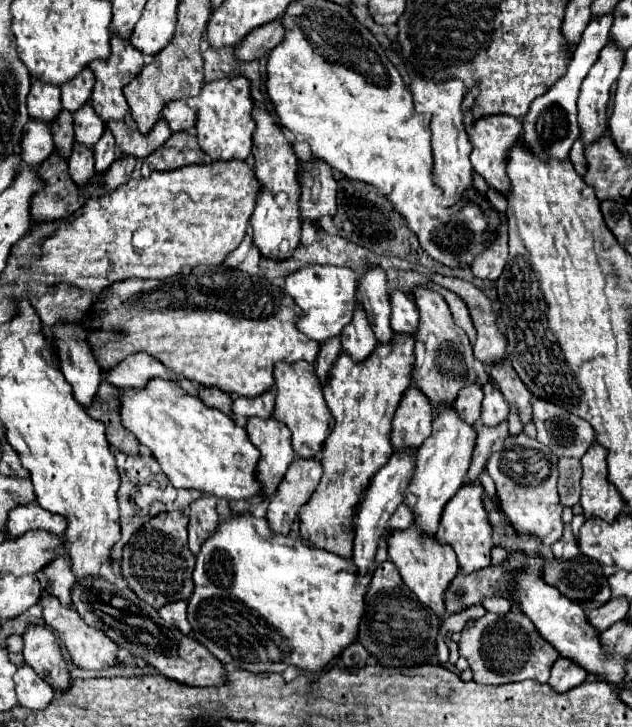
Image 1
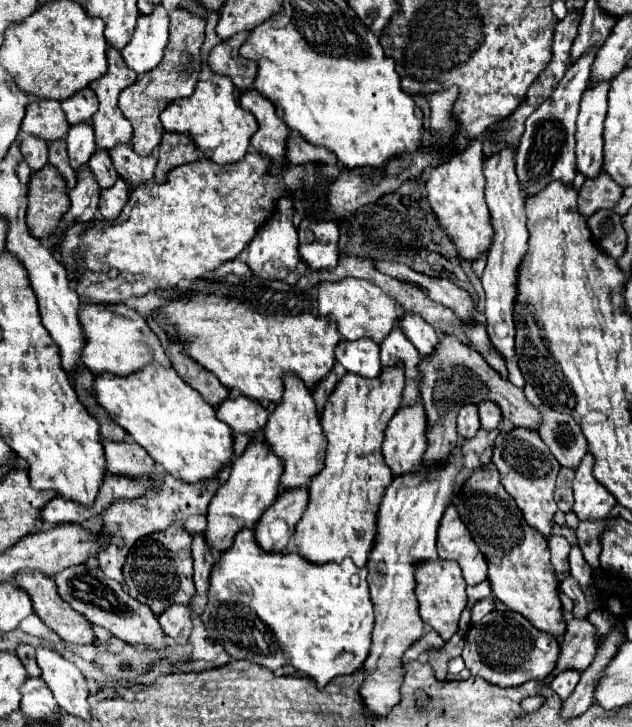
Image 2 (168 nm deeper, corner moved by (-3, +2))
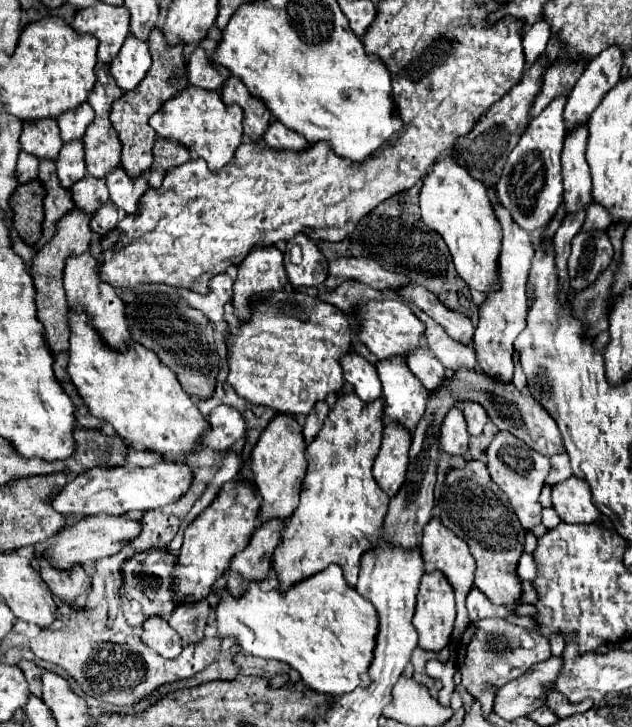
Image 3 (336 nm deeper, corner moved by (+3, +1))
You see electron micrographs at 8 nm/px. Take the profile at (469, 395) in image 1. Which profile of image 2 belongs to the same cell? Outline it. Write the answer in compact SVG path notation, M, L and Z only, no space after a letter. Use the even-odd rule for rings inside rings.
M466 404L458 412L458 434L462 438L472 438L480 430L478 408L474 404Z

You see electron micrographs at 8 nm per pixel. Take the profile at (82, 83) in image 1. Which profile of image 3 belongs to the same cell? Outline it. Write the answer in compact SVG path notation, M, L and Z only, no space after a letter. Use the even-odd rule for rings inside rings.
M82 103L78 109L62 113L62 117L58 117L62 141L82 139L86 133L86 127L92 123L92 119L94 119L94 111L90 109L88 103Z

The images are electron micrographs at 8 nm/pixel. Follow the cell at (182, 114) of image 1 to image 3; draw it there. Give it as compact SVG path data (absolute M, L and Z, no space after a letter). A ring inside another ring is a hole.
M190 85L174 99L166 101L149 119L149 124L158 137L174 139L180 145L186 145L186 149L194 149L194 153L202 157L212 171L218 171L234 157L234 151L242 143L242 121L242 109L238 105L224 105L218 91L206 91Z

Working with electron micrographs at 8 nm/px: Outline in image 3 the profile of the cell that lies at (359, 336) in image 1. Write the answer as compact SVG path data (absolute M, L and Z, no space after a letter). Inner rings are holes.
M354 349L348 351L340 359L340 365L344 369L344 379L354 387L362 401L374 401L382 397L382 385L376 375L376 367L366 361L360 353L356 353Z

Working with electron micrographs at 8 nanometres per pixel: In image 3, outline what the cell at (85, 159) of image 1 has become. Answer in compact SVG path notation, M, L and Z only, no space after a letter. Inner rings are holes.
M72 209L68 211L58 223L56 223L56 233L54 237L38 251L38 255L32 261L30 275L36 285L36 307L38 307L38 319L46 329L46 339L48 345L54 353L68 351L68 339L70 339L70 327L68 327L68 305L64 297L64 287L62 287L62 275L64 275L64 265L68 257L82 255L88 251L92 239L92 229L90 229L90 215L82 213L82 209Z

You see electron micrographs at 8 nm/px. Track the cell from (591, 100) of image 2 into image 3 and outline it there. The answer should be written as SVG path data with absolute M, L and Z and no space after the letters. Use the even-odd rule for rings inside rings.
M588 123L572 129L566 135L562 151L562 177L564 177L564 203L568 213L576 213L584 205L592 203L590 167L586 161Z

